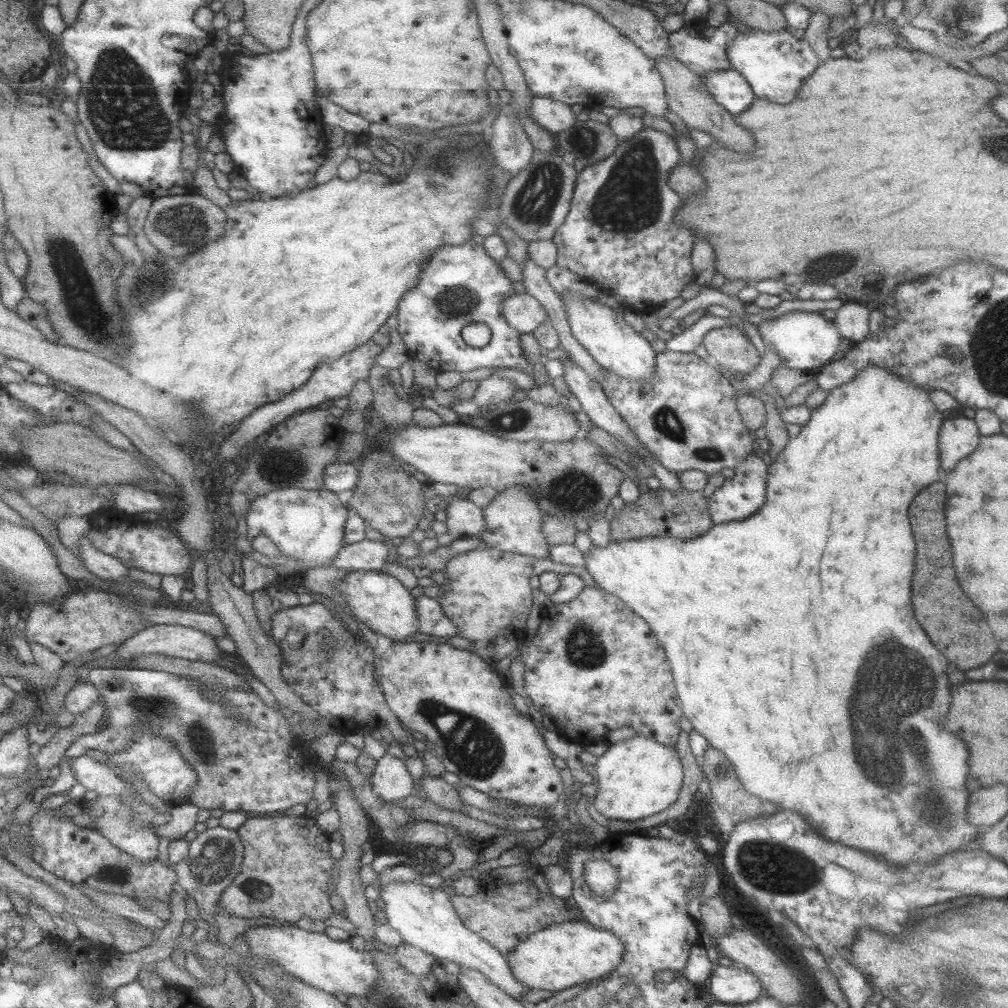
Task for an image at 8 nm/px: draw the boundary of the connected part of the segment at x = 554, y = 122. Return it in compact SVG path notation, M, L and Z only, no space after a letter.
M541 95L535 96L530 109L533 119L556 136L575 126L579 120L571 105Z

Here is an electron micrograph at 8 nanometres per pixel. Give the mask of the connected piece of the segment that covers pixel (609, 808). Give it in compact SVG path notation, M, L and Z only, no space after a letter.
M636 733L607 745L604 753L596 758L592 777L597 794L591 800L597 812L612 820L634 821L661 812L677 800L683 767L676 751Z

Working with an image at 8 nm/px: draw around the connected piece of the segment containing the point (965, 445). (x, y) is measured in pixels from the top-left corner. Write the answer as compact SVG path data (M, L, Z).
M961 416L944 420L938 438L940 468L951 470L959 458L971 454L979 442L979 434L973 419Z

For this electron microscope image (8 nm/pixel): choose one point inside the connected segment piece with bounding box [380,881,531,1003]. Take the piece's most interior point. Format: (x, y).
(426, 917)

